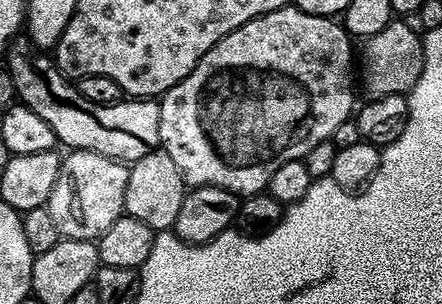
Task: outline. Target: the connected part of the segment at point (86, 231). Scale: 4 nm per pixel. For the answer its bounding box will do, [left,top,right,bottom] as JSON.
[46,150,129,242]

